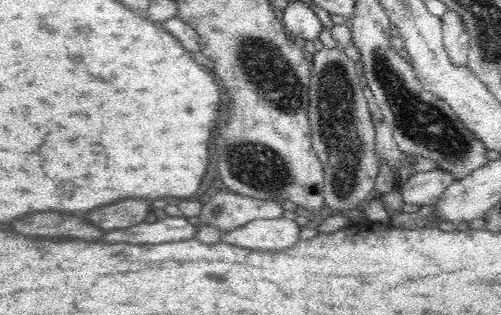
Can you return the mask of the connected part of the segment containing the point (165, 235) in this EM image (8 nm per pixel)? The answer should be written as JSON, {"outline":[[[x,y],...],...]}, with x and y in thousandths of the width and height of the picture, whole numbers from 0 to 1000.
{"outline":[[[335,686],[305,708],[269,711],[246,727],[210,733],[206,762],[218,775],[329,775],[387,756],[389,717],[369,689]]]}

